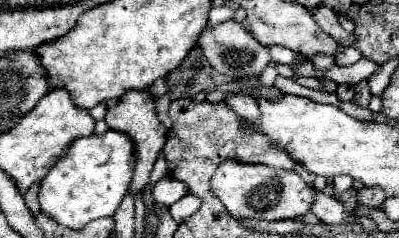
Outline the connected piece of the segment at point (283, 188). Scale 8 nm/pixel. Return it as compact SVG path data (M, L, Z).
M224 160L212 176L212 194L226 206L232 216L288 220L298 218L310 210L314 188L308 186L294 170L278 170L262 164L242 164L236 160Z

